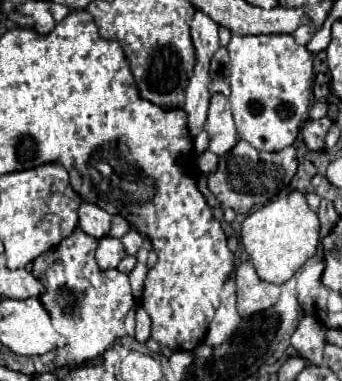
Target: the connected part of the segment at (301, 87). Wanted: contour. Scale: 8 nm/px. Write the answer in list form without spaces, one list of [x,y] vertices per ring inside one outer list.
[[[290,34],[236,36],[228,46],[230,56],[230,108],[238,138],[256,150],[282,150],[292,146],[298,126],[312,100],[312,54],[298,46]]]

